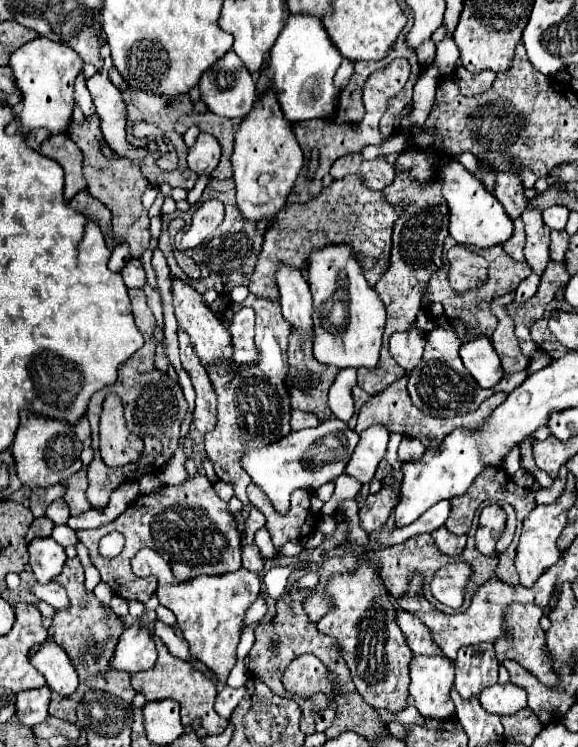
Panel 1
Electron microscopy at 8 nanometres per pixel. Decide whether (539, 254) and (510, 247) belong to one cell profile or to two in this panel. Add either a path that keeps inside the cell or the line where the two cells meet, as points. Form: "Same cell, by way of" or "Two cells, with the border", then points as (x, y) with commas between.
Two cells, with the border (521, 218), (524, 221), (526, 231), (526, 245), (524, 248), (525, 262)

